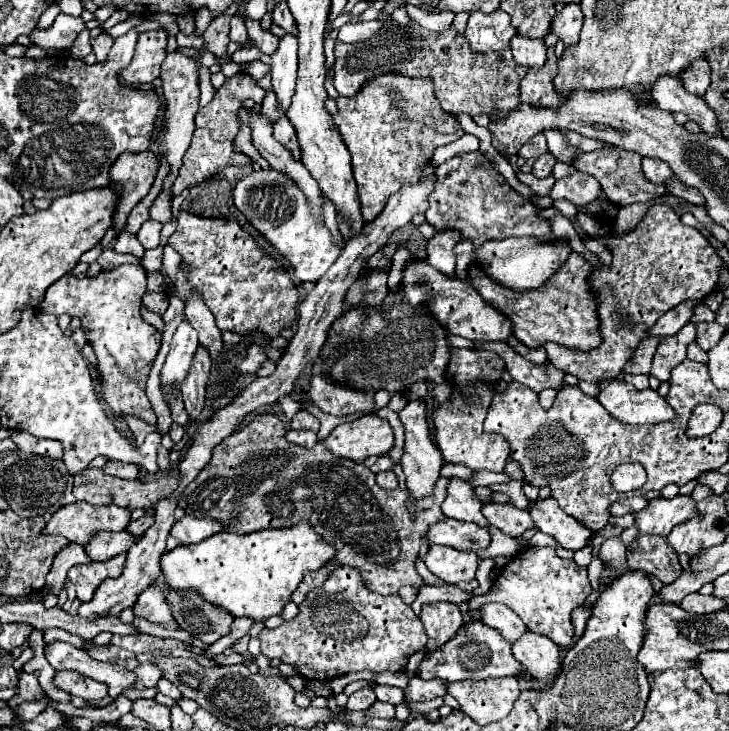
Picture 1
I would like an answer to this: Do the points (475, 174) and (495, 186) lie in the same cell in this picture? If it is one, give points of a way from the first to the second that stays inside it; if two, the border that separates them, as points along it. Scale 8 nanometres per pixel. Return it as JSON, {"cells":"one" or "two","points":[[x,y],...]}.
{"cells":"one","points":[[486,178]]}

